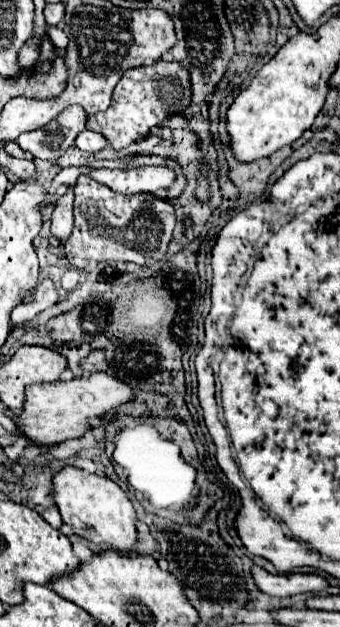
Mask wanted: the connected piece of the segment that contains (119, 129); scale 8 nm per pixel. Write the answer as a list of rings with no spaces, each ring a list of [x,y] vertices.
[[[158,61],[150,67],[138,67],[126,71],[126,75],[118,81],[112,103],[104,113],[88,115],[86,129],[98,131],[106,137],[114,149],[122,149],[134,141],[134,137],[142,137],[150,127],[156,127],[170,115],[182,111],[190,105],[190,75],[178,63]]]

